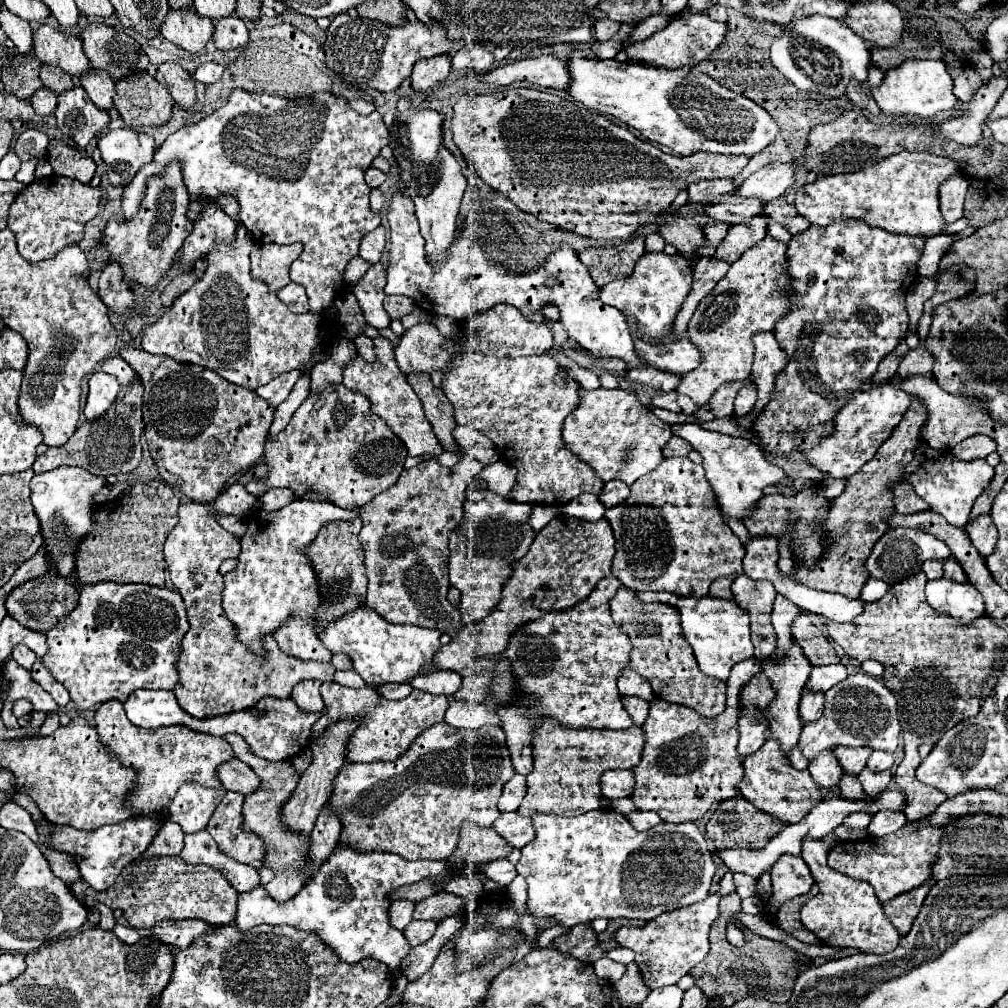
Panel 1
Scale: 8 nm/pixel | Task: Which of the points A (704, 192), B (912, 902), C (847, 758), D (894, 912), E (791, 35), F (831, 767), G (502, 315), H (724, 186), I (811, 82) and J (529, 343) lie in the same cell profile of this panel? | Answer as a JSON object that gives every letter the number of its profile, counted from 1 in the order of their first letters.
{"A":1,"B":2,"C":3,"D":2,"E":4,"F":5,"G":6,"H":1,"I":4,"J":6}

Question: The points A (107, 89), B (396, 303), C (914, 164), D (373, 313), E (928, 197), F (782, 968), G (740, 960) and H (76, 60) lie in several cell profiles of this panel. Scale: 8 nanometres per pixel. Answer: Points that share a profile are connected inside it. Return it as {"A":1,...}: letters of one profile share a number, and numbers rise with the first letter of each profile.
{"A":1,"B":2,"C":3,"D":4,"E":3,"F":5,"G":5,"H":6}

